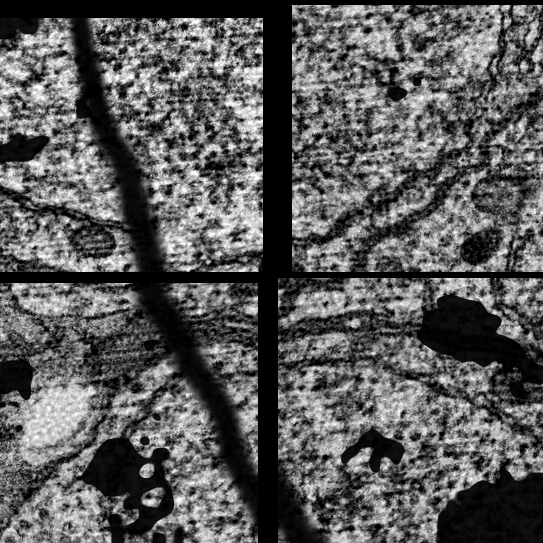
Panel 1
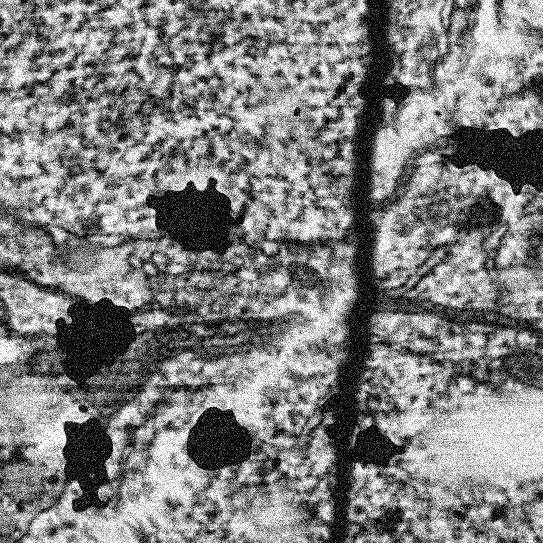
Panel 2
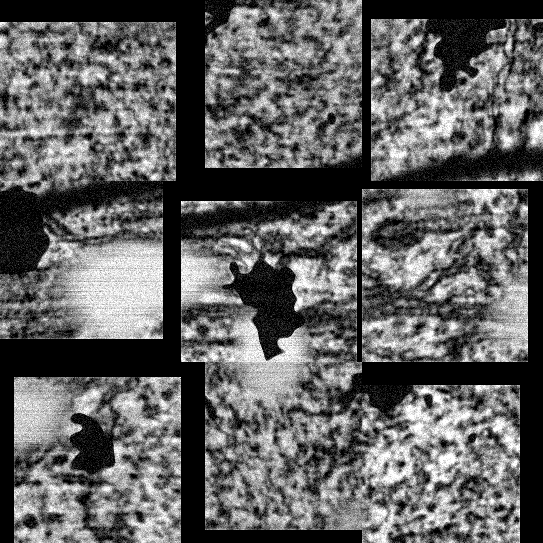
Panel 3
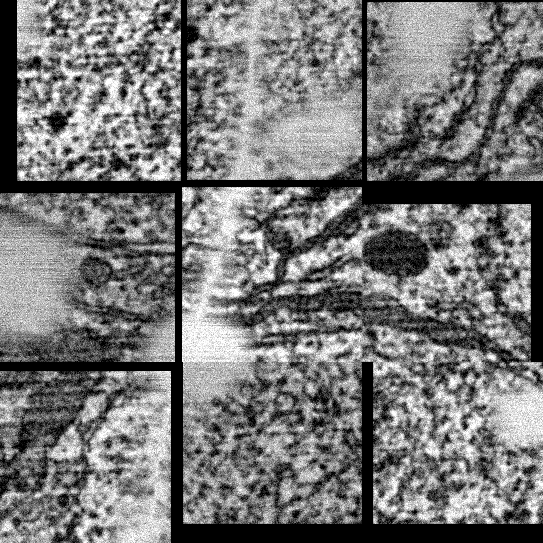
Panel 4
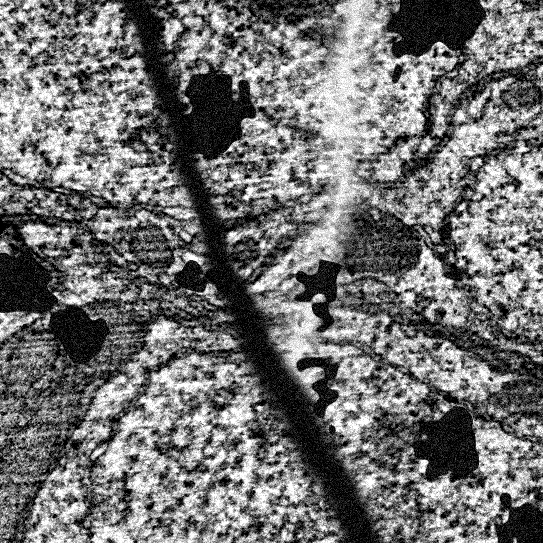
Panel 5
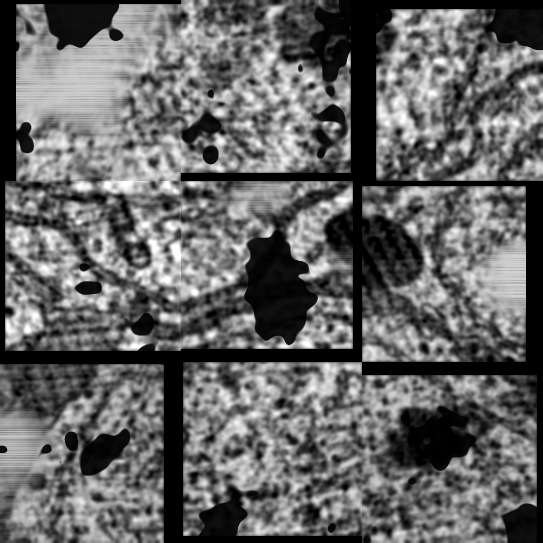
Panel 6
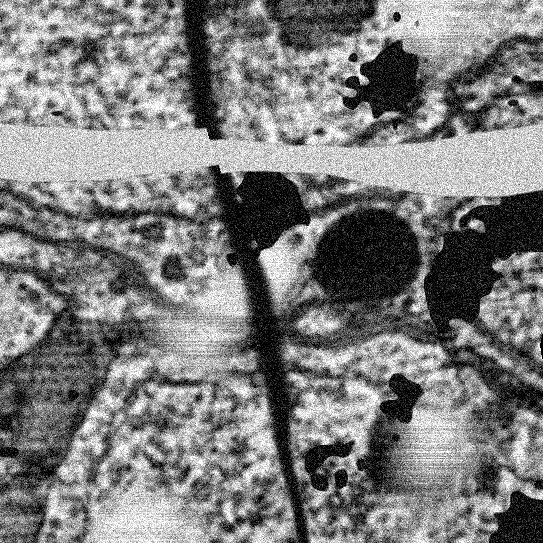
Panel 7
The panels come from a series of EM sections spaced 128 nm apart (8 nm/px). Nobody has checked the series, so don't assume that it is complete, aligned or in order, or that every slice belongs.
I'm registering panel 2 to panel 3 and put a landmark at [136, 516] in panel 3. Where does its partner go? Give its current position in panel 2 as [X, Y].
[150, 521]

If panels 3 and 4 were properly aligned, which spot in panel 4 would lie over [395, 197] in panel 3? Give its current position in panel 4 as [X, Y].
[390, 218]

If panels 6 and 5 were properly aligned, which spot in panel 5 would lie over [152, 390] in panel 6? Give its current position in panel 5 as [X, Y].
[204, 369]

